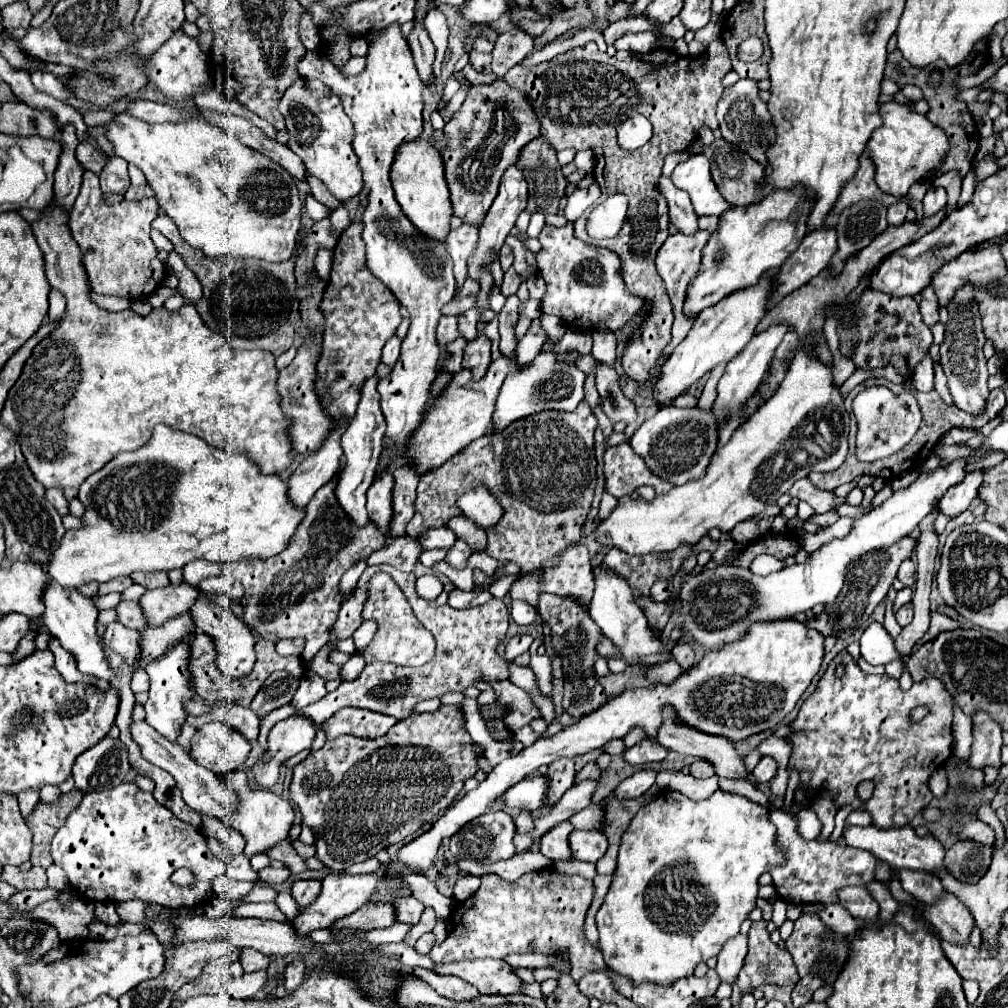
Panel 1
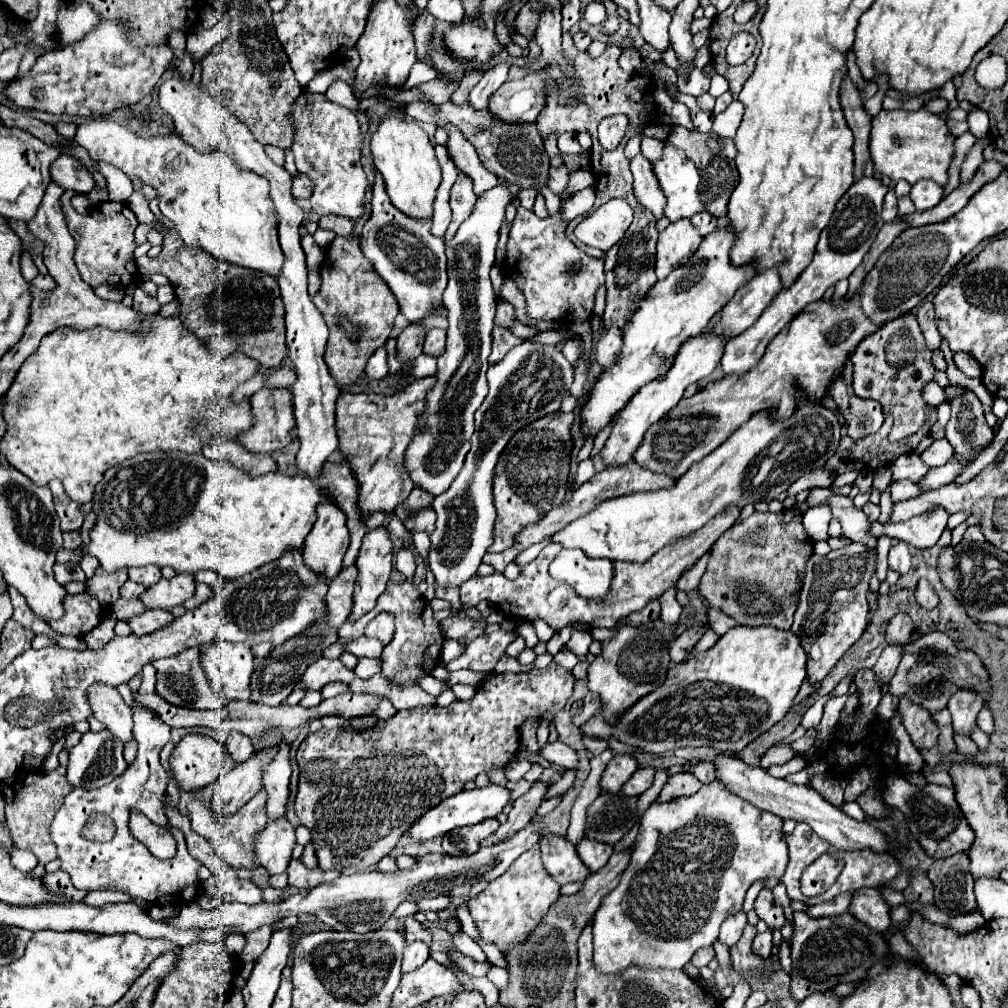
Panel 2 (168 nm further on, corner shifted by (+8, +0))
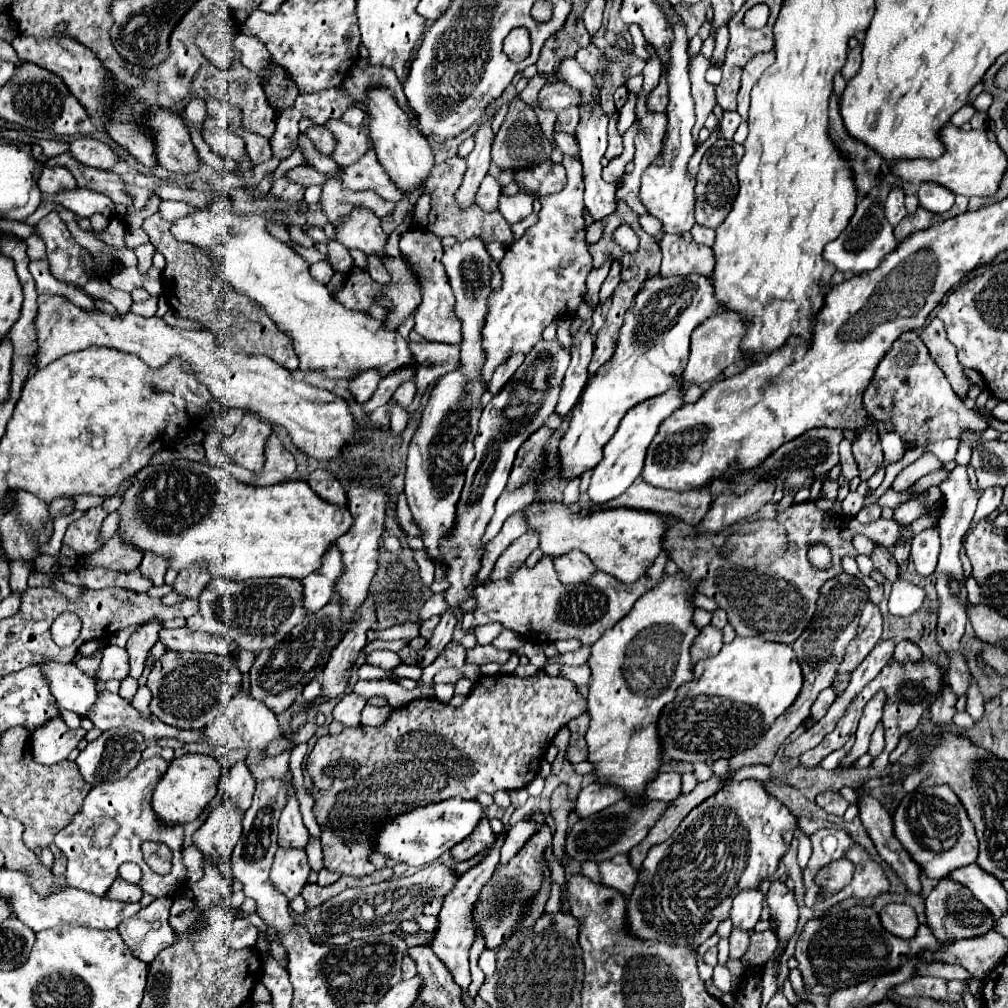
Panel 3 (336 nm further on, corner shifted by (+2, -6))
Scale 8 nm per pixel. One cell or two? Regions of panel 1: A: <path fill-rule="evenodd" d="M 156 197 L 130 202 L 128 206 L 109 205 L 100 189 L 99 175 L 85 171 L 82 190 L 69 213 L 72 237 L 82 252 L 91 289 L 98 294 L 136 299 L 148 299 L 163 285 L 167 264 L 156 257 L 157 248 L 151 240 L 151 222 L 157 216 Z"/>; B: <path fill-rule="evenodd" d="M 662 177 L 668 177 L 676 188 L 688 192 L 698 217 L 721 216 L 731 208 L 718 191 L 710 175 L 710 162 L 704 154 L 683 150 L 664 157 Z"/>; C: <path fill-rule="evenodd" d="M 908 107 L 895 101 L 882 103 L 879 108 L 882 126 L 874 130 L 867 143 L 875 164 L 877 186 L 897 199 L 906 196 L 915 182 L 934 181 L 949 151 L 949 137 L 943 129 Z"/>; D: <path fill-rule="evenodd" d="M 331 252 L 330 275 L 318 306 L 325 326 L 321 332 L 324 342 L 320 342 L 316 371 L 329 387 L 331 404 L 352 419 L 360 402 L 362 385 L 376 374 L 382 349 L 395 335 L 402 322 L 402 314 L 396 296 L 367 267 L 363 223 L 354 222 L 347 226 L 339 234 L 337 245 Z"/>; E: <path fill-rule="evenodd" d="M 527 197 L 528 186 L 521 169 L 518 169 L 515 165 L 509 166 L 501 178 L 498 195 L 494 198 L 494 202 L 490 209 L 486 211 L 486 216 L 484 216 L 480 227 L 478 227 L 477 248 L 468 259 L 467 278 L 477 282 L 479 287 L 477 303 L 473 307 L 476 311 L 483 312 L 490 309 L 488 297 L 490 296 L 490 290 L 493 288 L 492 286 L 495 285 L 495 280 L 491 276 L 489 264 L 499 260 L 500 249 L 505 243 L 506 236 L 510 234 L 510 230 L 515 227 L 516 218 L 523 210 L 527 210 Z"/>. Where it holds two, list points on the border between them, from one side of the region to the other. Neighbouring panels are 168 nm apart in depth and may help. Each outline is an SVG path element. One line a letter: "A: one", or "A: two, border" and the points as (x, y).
A: one
B: two, border (693, 153), (681, 161), (672, 170), (669, 177)
C: one
D: one
E: one

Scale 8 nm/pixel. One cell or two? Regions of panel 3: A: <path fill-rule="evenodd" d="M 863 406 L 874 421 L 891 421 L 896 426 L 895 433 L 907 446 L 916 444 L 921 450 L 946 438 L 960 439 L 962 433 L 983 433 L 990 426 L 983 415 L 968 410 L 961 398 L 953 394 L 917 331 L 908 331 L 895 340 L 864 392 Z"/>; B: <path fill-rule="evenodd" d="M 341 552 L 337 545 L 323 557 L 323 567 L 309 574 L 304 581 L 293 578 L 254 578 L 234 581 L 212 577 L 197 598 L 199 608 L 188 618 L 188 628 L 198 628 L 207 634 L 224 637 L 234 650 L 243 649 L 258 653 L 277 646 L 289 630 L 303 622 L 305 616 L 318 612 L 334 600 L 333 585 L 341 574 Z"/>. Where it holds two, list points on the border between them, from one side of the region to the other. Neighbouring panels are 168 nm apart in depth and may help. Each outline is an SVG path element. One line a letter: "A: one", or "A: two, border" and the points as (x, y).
A: one
B: two, border (302, 581), (300, 586), (300, 605), (306, 615)

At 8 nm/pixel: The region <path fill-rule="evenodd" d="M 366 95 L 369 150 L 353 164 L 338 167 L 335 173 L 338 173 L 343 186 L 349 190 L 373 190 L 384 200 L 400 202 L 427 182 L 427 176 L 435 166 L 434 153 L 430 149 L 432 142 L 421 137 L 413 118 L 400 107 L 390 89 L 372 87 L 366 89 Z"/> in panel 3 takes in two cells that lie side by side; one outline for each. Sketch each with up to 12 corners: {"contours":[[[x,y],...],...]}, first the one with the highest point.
{"contours":[[[388,88],[366,89],[367,136],[412,195],[435,166],[432,142]],[[371,147],[360,160],[338,167],[349,190],[373,190],[395,203],[411,196],[388,177]]]}

